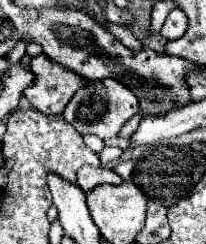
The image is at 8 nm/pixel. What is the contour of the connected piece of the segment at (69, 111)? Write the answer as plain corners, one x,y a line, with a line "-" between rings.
105,80
105,82
91,82
87,88
79,90
67,104
63,118
67,118
67,122
71,122
71,126
75,126
75,130
79,130
81,136
95,134
103,140
109,140
115,138
121,132
123,124
137,112
139,102
135,94
117,80

